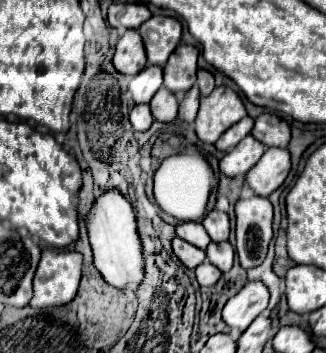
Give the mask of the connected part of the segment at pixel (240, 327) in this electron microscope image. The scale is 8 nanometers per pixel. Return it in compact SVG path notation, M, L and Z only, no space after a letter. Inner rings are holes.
M248 282L222 310L224 322L238 332L244 332L252 320L268 306L268 288L262 282Z

